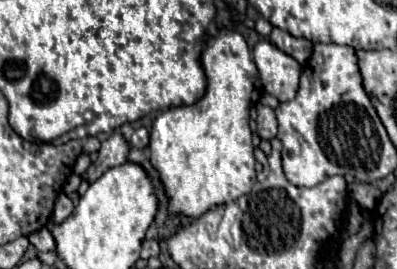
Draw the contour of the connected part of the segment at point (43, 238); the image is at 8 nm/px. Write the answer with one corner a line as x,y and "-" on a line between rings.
46,228
42,230
36,230
34,234
28,236
30,244
34,244
40,252
48,252
48,250
54,250
54,238
50,238
50,232

